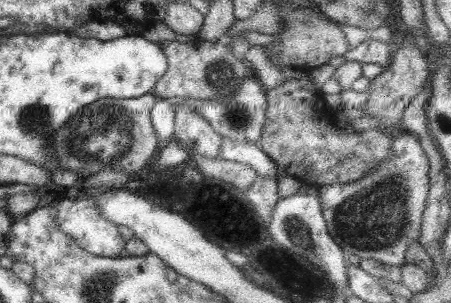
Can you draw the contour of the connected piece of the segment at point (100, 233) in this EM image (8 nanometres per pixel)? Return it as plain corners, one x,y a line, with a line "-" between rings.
93,198
76,199
74,201
60,199
54,205
54,227
58,227
58,231
70,236
78,247
92,255
108,258
119,257
120,251
124,249
125,241
116,230
116,225
106,221
100,215
100,209
96,208

